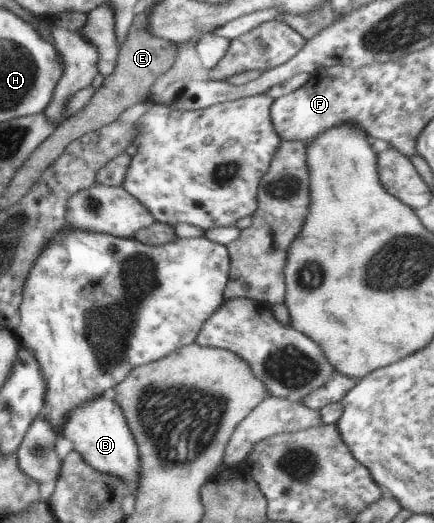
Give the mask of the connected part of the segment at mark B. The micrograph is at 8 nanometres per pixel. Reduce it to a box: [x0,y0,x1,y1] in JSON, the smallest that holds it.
[62,394,143,488]

